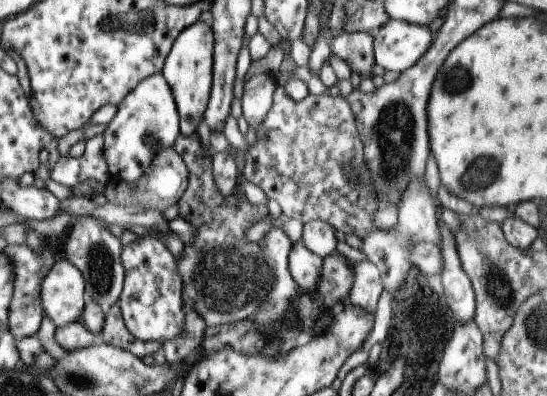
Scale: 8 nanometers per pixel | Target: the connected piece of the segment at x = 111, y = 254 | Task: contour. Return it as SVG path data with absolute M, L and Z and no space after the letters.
M79 216L79 219L73 220L60 256L67 259L81 273L85 283L85 296L95 301L101 312L105 314L109 307L118 301L124 273L120 263L122 249L120 240L113 237L99 222L99 219L91 216Z

